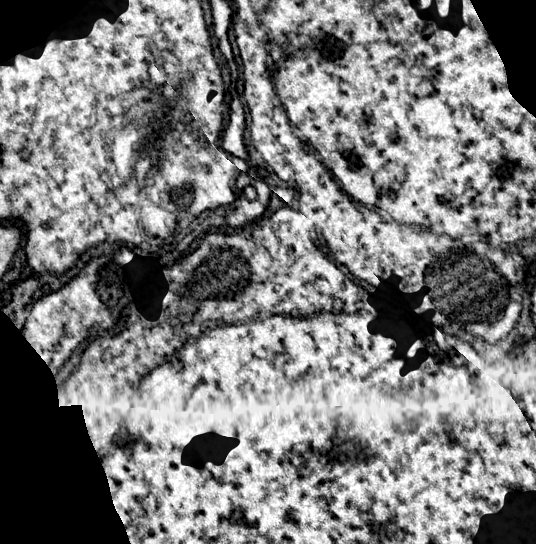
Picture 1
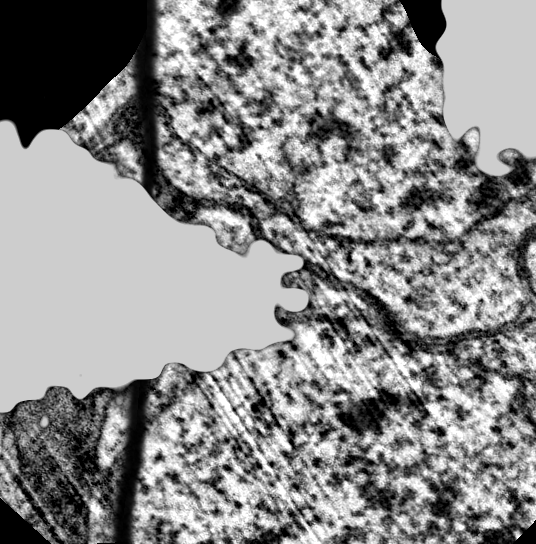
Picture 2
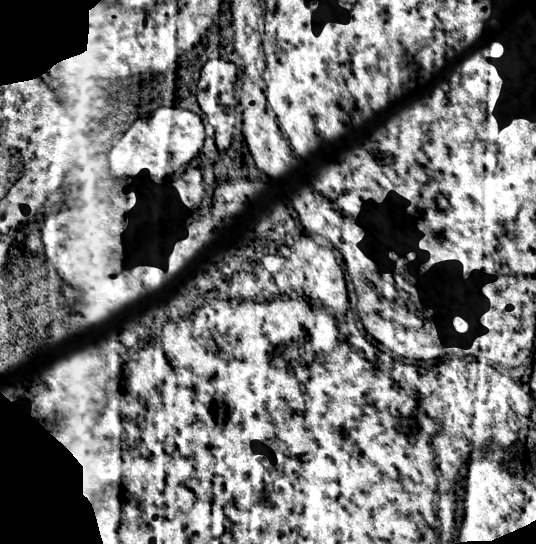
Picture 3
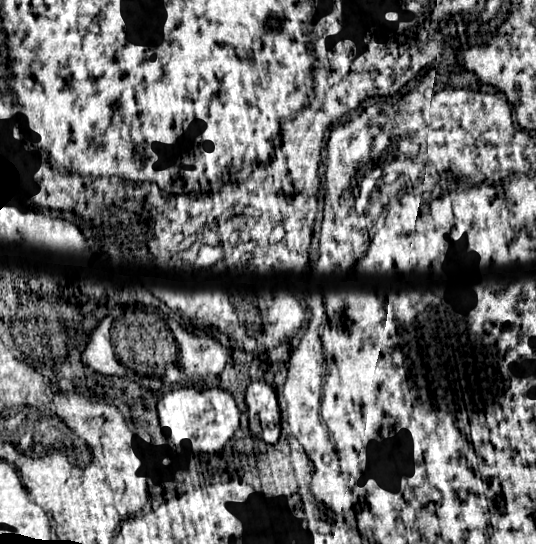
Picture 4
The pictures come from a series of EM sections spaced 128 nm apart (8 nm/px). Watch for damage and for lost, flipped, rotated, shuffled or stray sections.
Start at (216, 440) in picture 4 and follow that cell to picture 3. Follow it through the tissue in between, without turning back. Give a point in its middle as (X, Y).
(161, 139)

